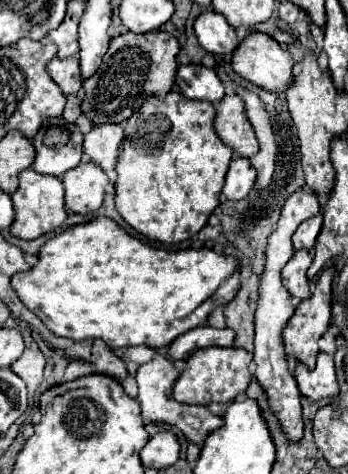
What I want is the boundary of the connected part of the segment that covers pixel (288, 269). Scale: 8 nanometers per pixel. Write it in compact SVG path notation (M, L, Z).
M295 252L283 268L285 288L301 300L311 294L311 282L307 278L307 268L311 266L311 260L313 260L311 252Z

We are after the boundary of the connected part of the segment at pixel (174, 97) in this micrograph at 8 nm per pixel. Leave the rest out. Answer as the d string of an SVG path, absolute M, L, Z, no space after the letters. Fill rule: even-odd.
M187 64L187 66L179 66L175 82L181 92L171 90L165 98L149 96L145 104L137 112L133 112L131 118L125 122L125 138L121 142L119 160L115 166L117 212L139 234L147 236L149 240L163 242L163 244L177 244L181 240L187 240L207 224L207 218L219 204L223 178L225 178L225 172L229 168L231 154L233 154L231 148L225 146L213 130L215 108L209 102L219 102L225 96L225 88L217 72L203 64Z

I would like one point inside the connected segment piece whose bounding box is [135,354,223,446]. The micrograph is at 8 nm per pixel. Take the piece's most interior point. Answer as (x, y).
(155, 379)

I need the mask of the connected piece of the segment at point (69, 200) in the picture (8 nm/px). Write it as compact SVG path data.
M81 162L77 168L71 168L69 172L65 172L63 176L63 186L65 186L65 206L71 212L77 214L89 214L99 210L101 202L103 202L103 194L105 194L105 186L109 184L107 174L93 162Z

